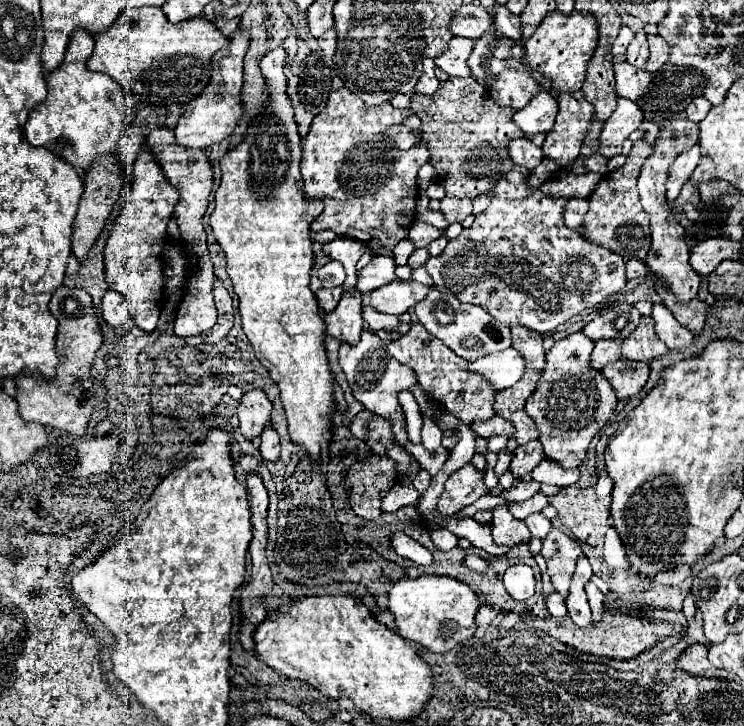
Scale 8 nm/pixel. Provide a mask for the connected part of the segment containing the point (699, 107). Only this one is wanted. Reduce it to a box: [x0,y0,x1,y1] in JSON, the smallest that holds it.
[687,96,711,122]

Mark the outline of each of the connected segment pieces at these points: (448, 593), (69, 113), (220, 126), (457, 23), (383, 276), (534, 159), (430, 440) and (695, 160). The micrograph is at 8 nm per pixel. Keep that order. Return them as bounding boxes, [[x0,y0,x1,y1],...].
[[389,576,481,652],[25,28,131,176],[175,30,249,150],[451,6,491,38],[357,256,395,292],[509,138,543,170],[421,418,443,452],[665,146,699,206]]

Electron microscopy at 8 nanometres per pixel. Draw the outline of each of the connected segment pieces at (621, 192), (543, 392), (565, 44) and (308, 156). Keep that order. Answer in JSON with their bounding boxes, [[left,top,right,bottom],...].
[[585,142,651,260],[527,332,617,468],[523,10,599,92],[303,88,429,250]]

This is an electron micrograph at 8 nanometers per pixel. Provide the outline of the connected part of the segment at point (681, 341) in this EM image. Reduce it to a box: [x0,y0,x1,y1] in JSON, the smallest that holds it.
[653,304,693,350]

